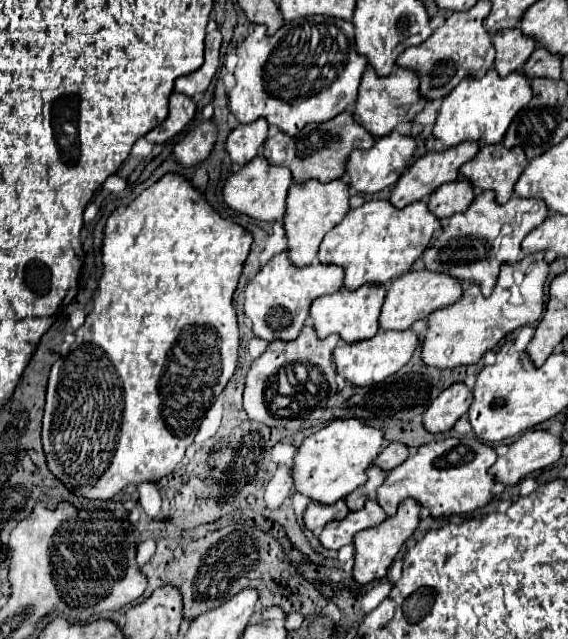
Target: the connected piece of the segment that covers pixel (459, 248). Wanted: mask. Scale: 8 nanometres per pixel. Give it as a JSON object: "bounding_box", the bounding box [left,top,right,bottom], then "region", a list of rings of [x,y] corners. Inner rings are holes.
{"bounding_box":[423,191,549,297],"region":[[[483,191],[475,197],[475,201],[465,213],[457,213],[445,221],[443,233],[439,233],[433,245],[429,245],[429,249],[423,253],[425,267],[429,271],[449,273],[459,281],[475,281],[481,285],[485,297],[489,297],[497,283],[501,265],[505,261],[515,263],[521,259],[521,241],[535,227],[539,227],[547,219],[547,215],[549,209],[541,199],[511,197],[507,203],[501,205],[495,201],[495,191]],[[505,225],[509,225],[507,233],[501,231]],[[447,251],[451,261],[447,261]]]}

